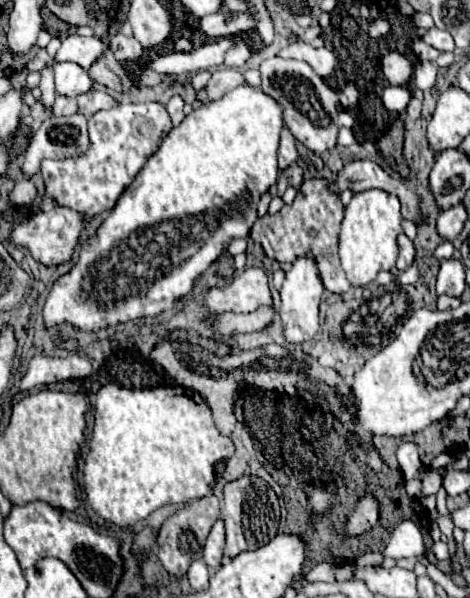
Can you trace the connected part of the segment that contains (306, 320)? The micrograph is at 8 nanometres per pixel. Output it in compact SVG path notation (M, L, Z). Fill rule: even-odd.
M298 259L290 271L286 271L284 285L280 289L282 305L280 305L280 319L282 319L282 335L288 343L304 343L310 341L318 333L318 305L322 297L322 283L318 279L318 269L310 259Z

